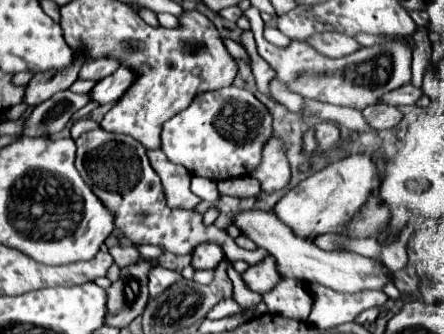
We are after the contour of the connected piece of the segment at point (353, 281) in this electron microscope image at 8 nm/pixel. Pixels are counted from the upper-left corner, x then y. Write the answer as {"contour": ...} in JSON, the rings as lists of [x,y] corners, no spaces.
{"contour":[[[243,211],[235,217],[235,225],[241,227],[243,235],[253,239],[257,247],[275,255],[279,263],[279,271],[285,277],[293,277],[301,283],[319,283],[333,291],[341,293],[357,293],[365,289],[383,289],[387,283],[395,281],[395,273],[381,265],[377,259],[369,259],[357,253],[347,251],[323,251],[313,241],[295,237],[289,227],[285,227],[273,213],[265,211]]]}

